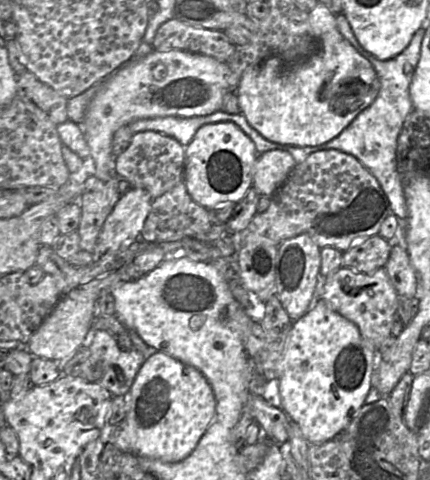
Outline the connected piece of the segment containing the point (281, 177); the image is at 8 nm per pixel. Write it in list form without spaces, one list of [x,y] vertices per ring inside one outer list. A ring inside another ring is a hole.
[[[275,149],[259,154],[252,187],[260,196],[272,197],[295,167],[294,158],[285,150]]]

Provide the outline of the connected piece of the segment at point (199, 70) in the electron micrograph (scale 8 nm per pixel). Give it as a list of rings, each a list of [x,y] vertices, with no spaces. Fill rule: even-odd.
[[[183,50],[152,51],[139,59],[131,59],[102,81],[91,100],[82,126],[91,156],[95,162],[95,176],[103,181],[116,177],[115,157],[112,153],[114,133],[122,126],[147,118],[165,116],[194,117],[210,115],[221,110],[225,95],[231,89],[232,71],[226,62],[211,56]]]

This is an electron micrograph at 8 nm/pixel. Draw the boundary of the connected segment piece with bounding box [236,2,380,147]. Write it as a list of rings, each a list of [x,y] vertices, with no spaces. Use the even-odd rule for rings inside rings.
[[[318,2],[309,11],[309,23],[311,35],[318,44],[314,53],[291,63],[285,63],[278,55],[269,56],[261,64],[250,66],[243,72],[236,90],[241,113],[249,124],[266,139],[281,145],[306,147],[329,142],[374,102],[380,89],[373,66],[341,35],[336,15],[329,7]]]

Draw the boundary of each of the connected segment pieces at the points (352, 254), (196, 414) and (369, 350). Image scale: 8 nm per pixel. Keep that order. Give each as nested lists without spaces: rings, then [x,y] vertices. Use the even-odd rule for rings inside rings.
[[[379,235],[360,240],[342,255],[342,266],[361,273],[384,268],[391,251],[390,243]]]
[[[162,352],[145,360],[128,394],[126,420],[131,451],[137,456],[174,463],[185,459],[197,446],[215,414],[216,400],[204,375]]]
[[[324,300],[313,303],[305,315],[293,322],[284,352],[275,367],[281,409],[296,423],[310,444],[322,444],[340,434],[365,404],[372,386],[375,349],[361,336],[358,327],[332,310]]]

